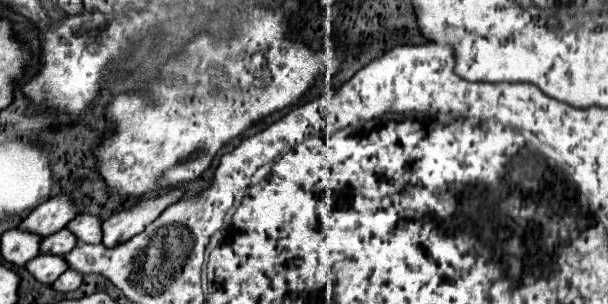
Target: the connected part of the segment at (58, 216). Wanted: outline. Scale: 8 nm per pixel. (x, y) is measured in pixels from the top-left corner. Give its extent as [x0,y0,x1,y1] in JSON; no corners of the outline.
[18,196,76,238]

